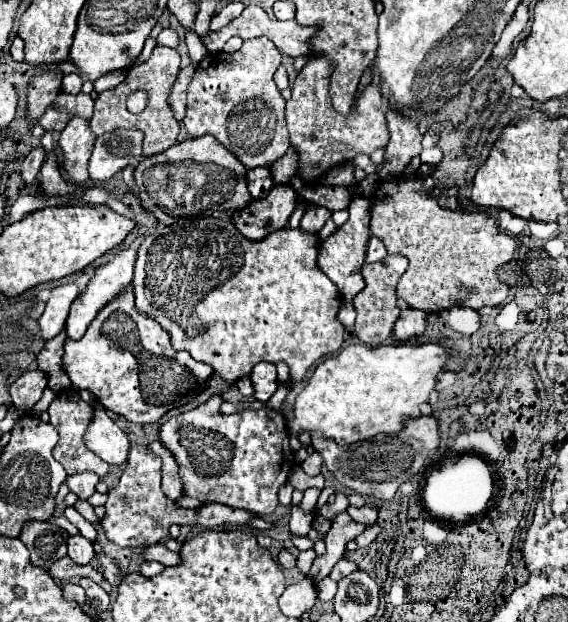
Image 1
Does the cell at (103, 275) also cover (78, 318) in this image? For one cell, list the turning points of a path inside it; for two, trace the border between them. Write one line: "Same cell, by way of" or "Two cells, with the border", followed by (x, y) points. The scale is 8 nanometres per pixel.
Same cell, by way of (79, 318)

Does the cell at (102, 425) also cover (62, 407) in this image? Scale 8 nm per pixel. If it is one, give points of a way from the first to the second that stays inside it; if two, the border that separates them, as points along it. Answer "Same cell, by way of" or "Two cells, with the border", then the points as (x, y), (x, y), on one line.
Two cells, with the border (94, 405), (94, 417), (88, 426), (84, 440), (87, 447), (111, 467)

